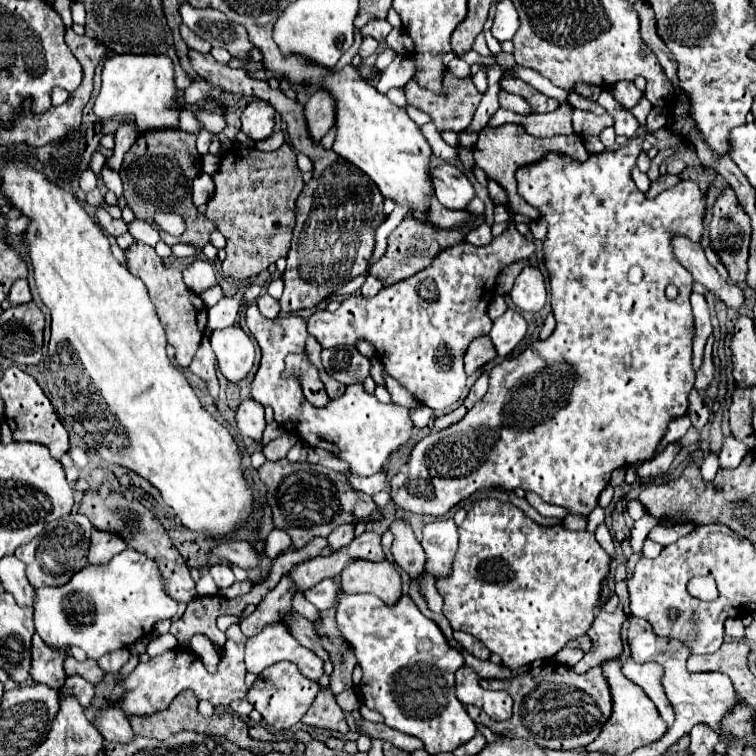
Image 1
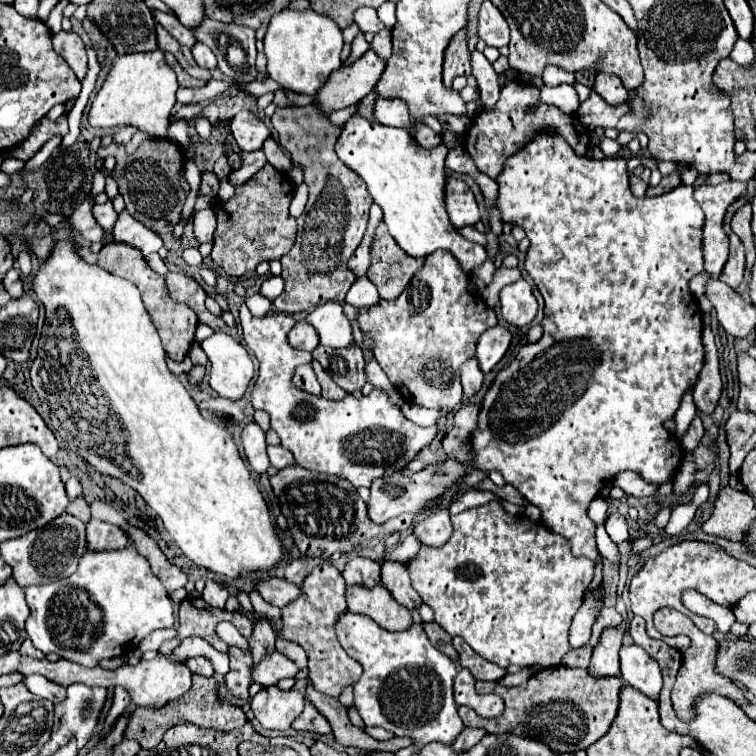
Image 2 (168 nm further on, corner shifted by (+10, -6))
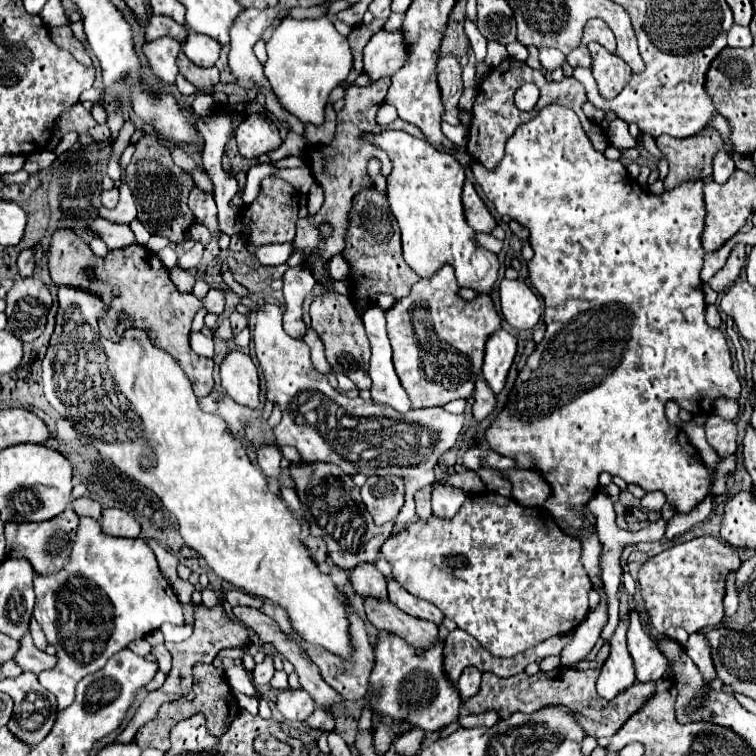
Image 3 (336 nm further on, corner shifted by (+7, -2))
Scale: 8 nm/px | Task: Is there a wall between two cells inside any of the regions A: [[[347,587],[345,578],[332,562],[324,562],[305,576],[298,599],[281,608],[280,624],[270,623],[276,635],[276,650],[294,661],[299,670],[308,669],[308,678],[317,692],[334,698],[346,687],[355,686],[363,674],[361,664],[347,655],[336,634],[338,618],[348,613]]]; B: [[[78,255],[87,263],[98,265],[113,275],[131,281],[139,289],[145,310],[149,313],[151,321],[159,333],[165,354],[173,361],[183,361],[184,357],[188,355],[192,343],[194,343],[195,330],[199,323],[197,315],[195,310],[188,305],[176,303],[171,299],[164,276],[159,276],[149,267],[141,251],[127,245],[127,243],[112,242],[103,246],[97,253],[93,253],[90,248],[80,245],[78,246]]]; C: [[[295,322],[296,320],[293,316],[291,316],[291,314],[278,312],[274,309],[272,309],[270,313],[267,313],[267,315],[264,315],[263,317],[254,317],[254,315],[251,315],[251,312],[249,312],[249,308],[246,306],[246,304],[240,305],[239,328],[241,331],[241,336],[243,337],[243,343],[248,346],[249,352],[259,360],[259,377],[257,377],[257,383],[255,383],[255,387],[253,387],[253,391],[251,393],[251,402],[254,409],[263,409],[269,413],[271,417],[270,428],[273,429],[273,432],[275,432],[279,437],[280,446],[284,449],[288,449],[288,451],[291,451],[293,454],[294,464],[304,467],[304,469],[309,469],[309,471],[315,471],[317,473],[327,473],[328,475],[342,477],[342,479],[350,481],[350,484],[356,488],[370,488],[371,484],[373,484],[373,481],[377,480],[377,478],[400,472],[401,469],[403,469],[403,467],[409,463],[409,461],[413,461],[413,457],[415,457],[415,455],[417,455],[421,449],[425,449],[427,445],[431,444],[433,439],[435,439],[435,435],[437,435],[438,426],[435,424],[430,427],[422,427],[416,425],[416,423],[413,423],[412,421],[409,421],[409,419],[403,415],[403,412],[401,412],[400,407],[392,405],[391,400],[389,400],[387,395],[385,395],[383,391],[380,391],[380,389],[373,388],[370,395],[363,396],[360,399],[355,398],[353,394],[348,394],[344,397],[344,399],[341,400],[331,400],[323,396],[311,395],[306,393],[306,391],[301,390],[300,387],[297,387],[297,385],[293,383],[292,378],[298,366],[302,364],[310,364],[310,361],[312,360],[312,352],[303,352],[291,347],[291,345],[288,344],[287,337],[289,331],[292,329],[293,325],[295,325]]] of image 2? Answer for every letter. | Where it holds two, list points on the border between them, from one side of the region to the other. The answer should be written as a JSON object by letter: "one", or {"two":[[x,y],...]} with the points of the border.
{"A":{"two":[[276,636],[279,635],[286,640],[294,642],[304,650],[307,668]]},"B":"one","C":"one"}

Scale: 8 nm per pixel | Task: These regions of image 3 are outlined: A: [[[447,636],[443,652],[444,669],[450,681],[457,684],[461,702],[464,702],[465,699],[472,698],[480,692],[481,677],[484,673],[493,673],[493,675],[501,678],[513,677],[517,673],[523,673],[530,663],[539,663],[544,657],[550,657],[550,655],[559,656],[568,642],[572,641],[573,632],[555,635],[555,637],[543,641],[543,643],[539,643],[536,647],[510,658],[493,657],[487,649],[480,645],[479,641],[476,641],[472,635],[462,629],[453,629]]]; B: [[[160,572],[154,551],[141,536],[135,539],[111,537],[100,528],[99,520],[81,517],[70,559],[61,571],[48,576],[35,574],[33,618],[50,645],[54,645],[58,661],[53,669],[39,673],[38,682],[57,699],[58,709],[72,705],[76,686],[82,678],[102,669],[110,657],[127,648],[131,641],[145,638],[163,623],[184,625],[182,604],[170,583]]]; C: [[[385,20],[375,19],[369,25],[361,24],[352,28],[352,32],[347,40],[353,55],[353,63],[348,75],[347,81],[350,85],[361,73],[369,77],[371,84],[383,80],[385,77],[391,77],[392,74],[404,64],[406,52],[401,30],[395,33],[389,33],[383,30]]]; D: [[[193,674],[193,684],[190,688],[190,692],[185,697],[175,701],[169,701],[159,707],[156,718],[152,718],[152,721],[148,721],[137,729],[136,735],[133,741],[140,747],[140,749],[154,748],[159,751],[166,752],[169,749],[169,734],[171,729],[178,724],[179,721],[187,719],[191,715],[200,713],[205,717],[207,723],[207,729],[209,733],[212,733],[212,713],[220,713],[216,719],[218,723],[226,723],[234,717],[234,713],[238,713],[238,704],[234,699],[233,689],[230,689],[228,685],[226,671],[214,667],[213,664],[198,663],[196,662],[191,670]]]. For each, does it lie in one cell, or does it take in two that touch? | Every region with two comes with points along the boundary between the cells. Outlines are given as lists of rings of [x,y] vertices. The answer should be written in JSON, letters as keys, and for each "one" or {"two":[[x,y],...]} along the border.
{"A":{"two":[[482,674],[473,665],[466,666],[456,679],[457,683]]},"B":"one","C":{"two":[[382,30],[379,30],[362,49],[362,72]]},"D":"one"}

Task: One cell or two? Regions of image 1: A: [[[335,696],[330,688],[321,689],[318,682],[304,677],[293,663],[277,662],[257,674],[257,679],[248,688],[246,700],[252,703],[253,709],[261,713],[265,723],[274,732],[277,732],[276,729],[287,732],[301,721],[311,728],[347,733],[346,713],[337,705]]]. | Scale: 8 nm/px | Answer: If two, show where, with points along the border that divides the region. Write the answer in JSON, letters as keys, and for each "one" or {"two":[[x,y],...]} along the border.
{"A":{"two":[[321,689],[300,718],[301,720]]}}

